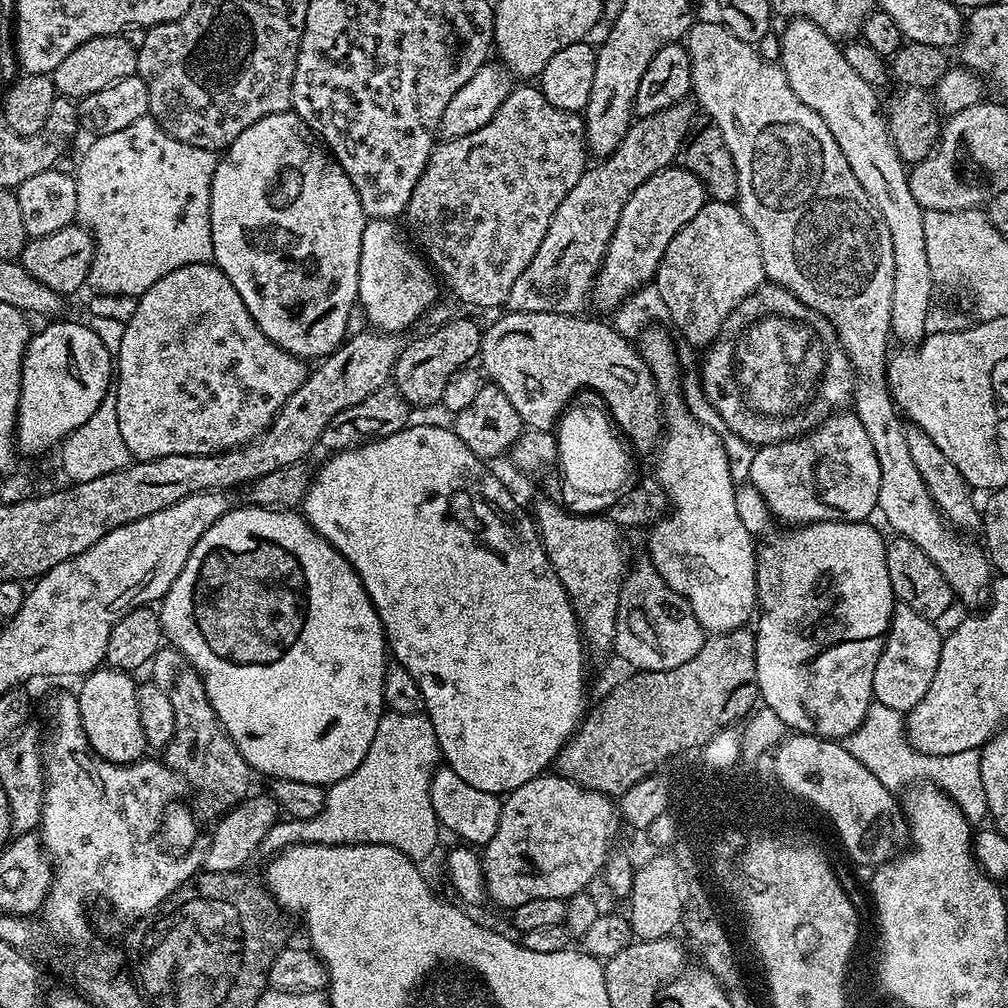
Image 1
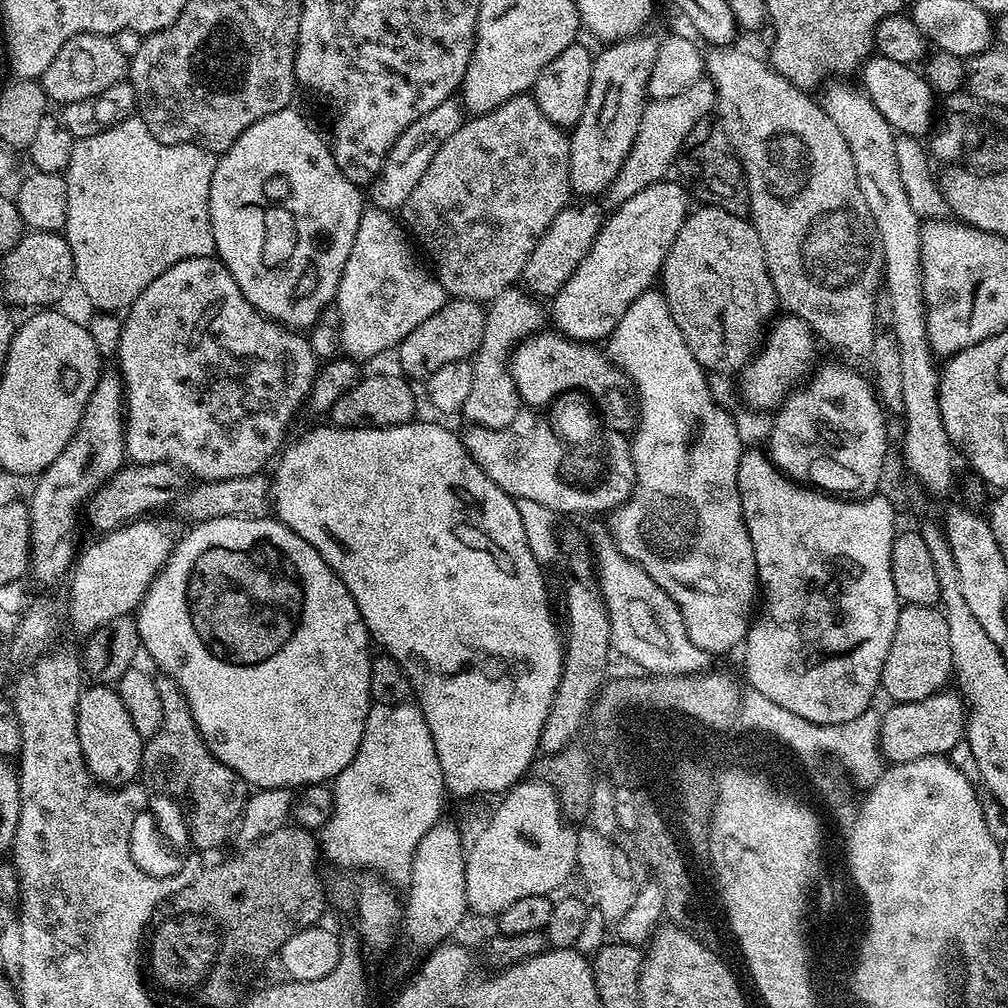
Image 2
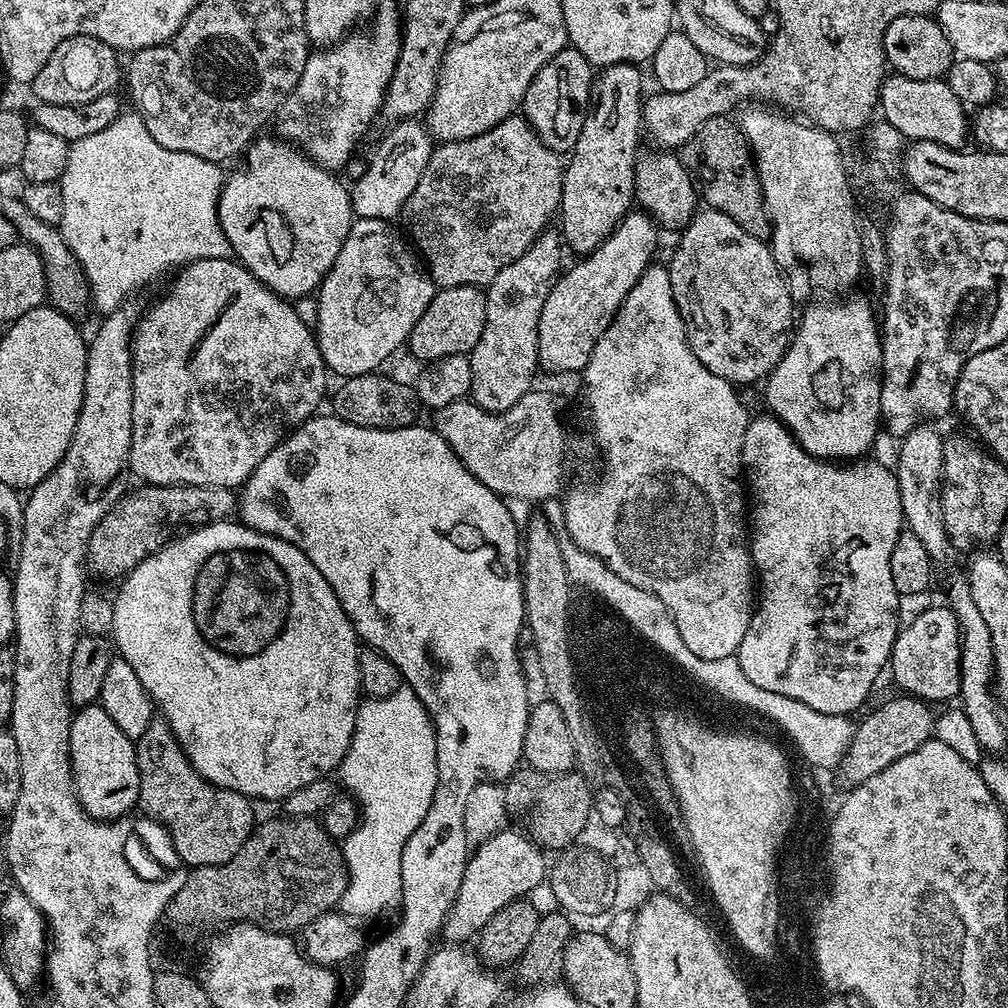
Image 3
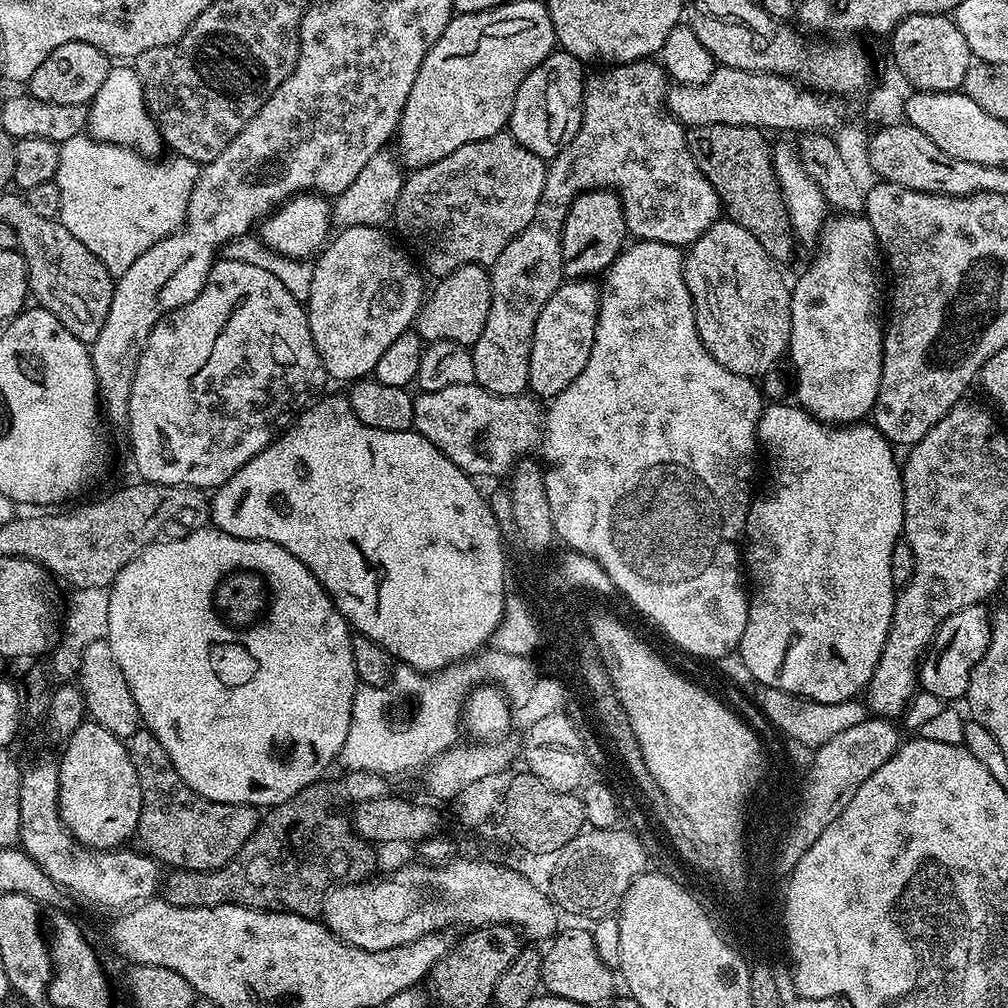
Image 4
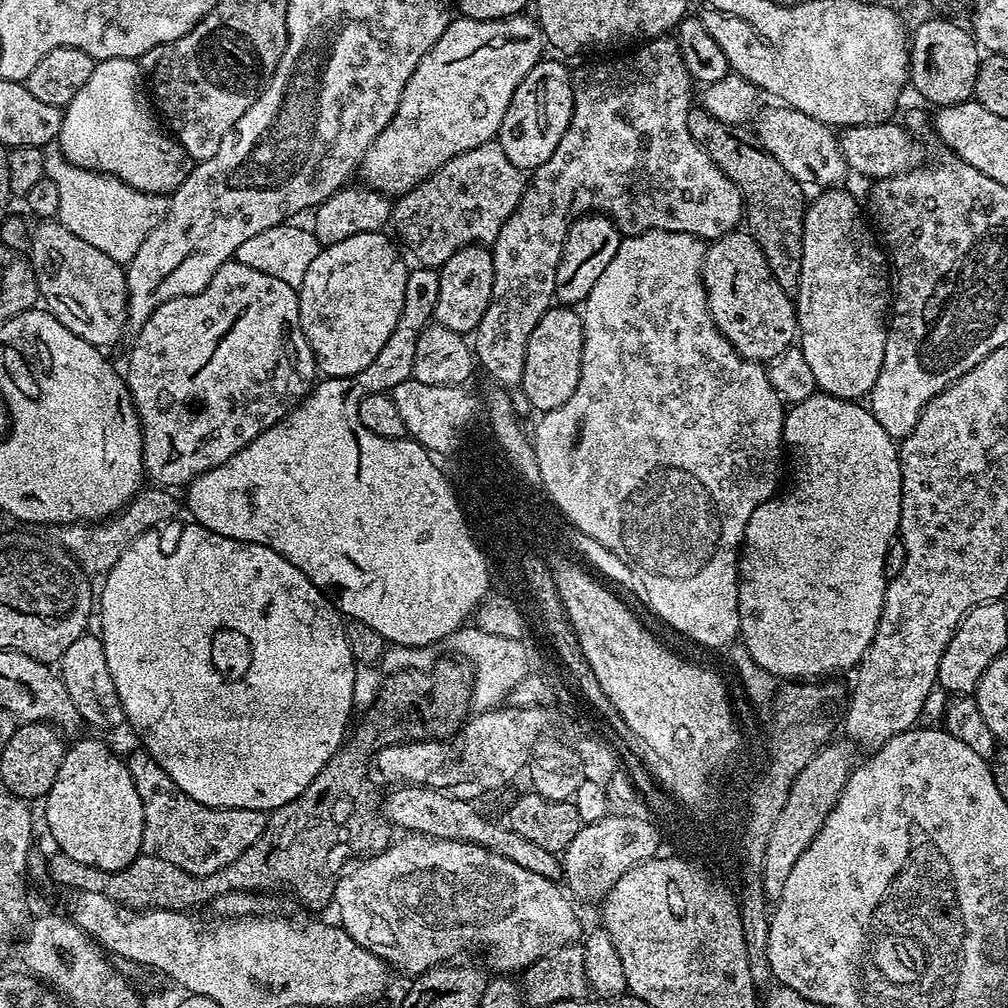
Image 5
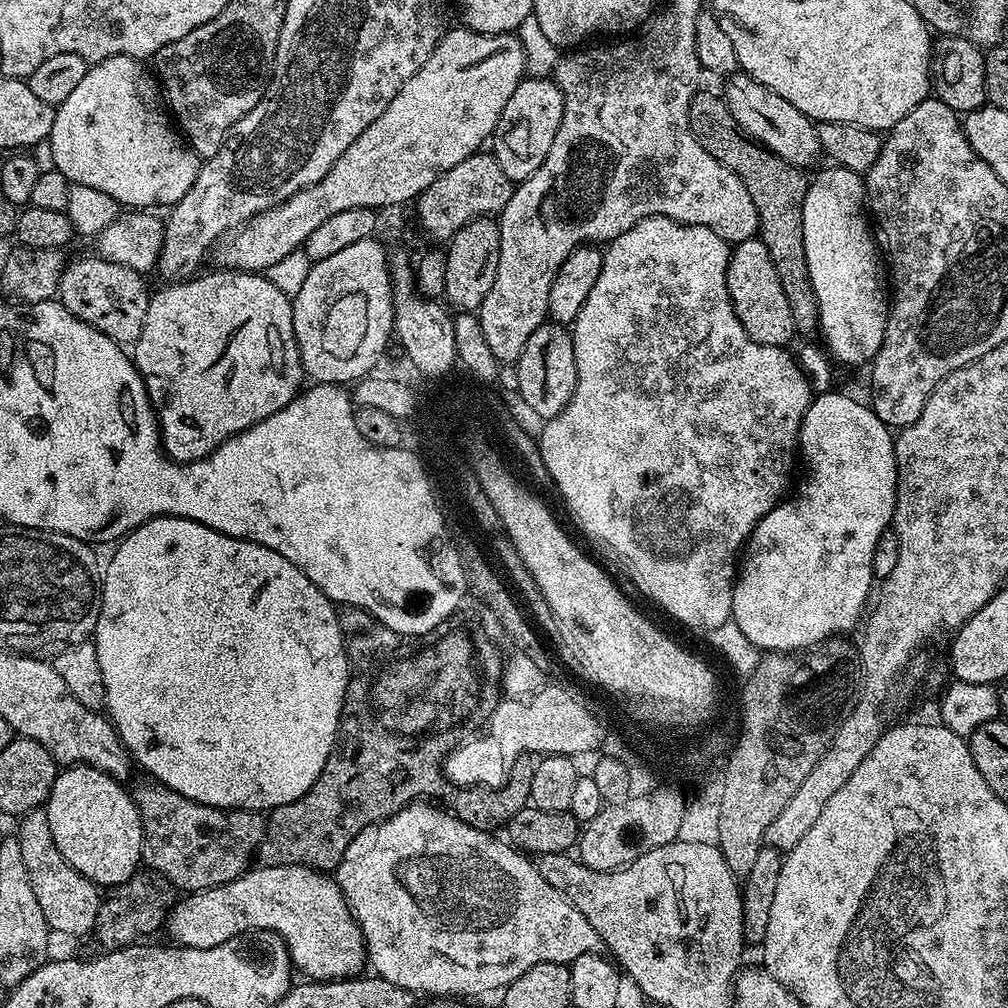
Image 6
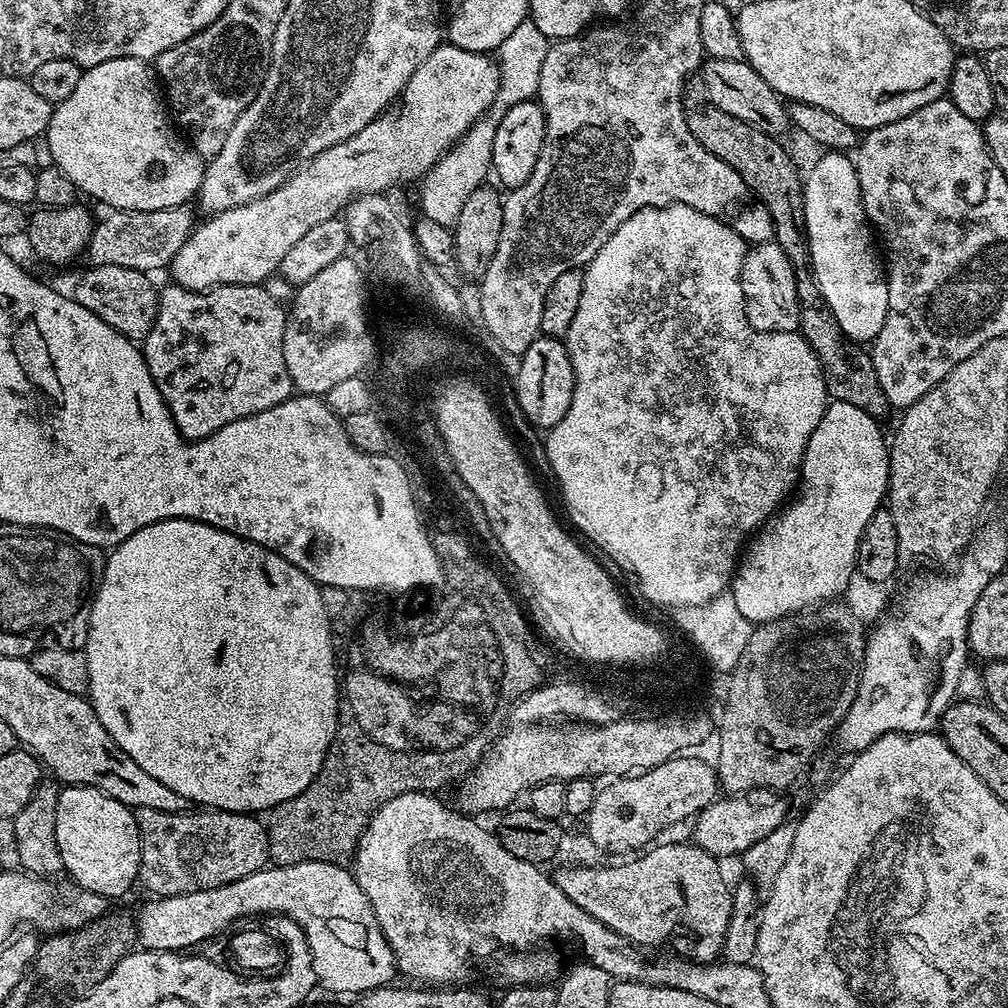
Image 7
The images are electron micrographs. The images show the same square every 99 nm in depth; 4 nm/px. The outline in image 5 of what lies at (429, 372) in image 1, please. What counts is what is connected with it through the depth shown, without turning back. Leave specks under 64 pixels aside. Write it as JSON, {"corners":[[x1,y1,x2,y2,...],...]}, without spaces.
{"corners":[[471,244,460,248,458,254,450,257,438,271,440,281,435,323,461,334,475,333,482,322,482,314,486,314,486,306,490,306,490,294,494,290,494,258,491,247]]}

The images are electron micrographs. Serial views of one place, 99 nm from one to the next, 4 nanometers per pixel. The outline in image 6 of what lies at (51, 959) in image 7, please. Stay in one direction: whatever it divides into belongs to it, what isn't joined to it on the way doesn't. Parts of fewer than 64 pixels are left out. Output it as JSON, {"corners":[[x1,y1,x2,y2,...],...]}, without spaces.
{"corners":[[151,870,137,871,126,882,115,885,112,892,100,901,97,912,94,936,100,939,101,949,111,950,125,944,135,944,143,941,151,932,165,927,168,913,178,903,178,889,169,880,162,878,162,874]]}

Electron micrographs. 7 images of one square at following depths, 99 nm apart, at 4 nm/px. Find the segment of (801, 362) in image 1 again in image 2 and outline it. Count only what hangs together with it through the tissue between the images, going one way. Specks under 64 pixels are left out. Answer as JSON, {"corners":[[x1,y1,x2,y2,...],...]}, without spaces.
{"corners":[[791,314,782,316,767,329,762,347,748,361,747,366,740,369,738,373,739,395,743,403,751,409,775,410,779,408,788,393,813,371,817,363,816,343,818,344,818,340,812,327,797,316]]}

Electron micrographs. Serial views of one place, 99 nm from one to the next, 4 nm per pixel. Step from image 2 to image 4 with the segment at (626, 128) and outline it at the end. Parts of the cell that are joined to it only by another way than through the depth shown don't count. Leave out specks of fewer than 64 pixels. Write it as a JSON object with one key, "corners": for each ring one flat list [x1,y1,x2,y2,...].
{"corners":[[611,190,583,192,570,206,562,230,562,262,568,278,592,278,607,270,624,251,630,233,620,197]]}

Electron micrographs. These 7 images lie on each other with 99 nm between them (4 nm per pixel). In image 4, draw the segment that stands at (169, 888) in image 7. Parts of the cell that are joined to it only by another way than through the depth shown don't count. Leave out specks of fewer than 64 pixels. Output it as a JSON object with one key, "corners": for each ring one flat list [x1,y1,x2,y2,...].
{"corners":[[147,730,134,733,128,741,130,762,134,762,134,770,138,774,138,786,142,790,142,810,138,818,136,836,144,843,143,851,153,860,172,870,187,870,190,872,212,872,230,863,242,849,248,839,256,833,256,827,262,823,262,816,251,804,227,804,214,802,199,796,174,770,166,750,162,750,162,742,154,738]]}

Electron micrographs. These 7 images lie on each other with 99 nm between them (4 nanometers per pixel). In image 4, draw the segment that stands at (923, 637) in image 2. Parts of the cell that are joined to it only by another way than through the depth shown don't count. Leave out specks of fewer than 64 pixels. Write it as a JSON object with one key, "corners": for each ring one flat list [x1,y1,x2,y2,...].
{"corners":[[971,604,946,618,934,634,918,669,918,684,940,702,960,702,968,695,970,674,986,654,992,634,992,612,984,604]]}

